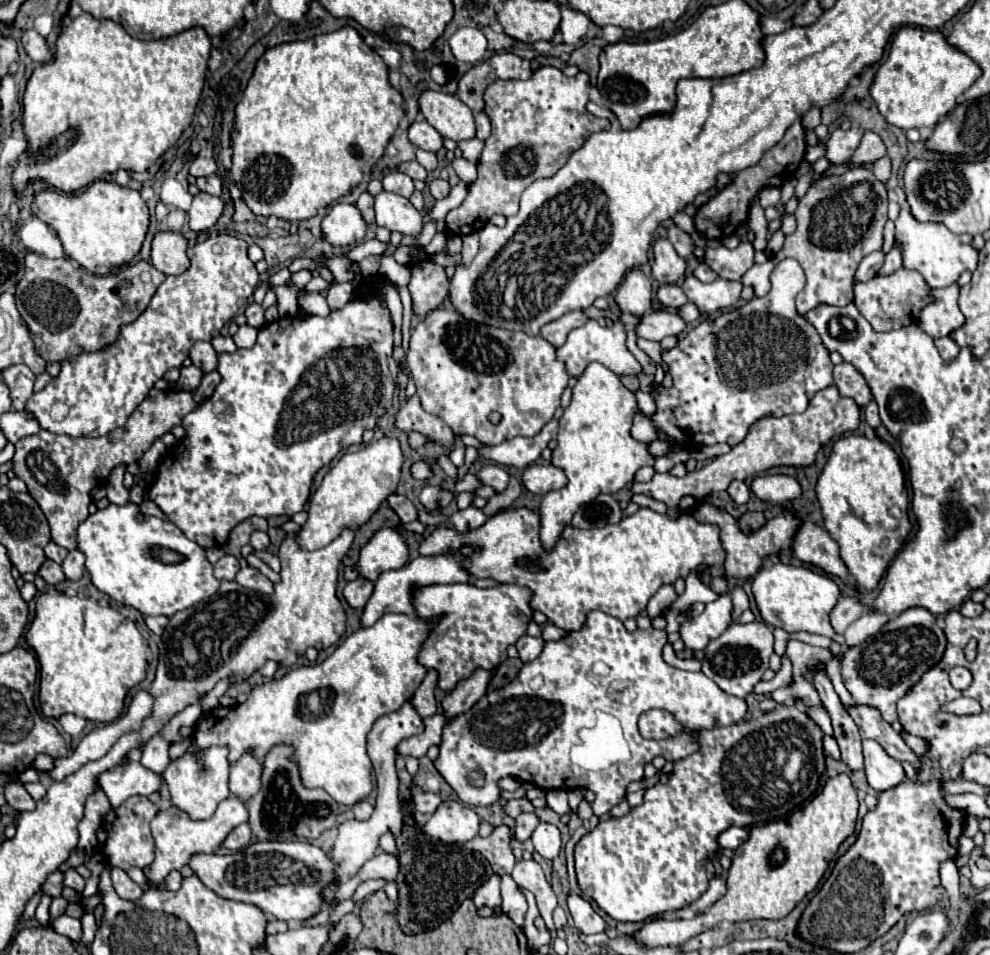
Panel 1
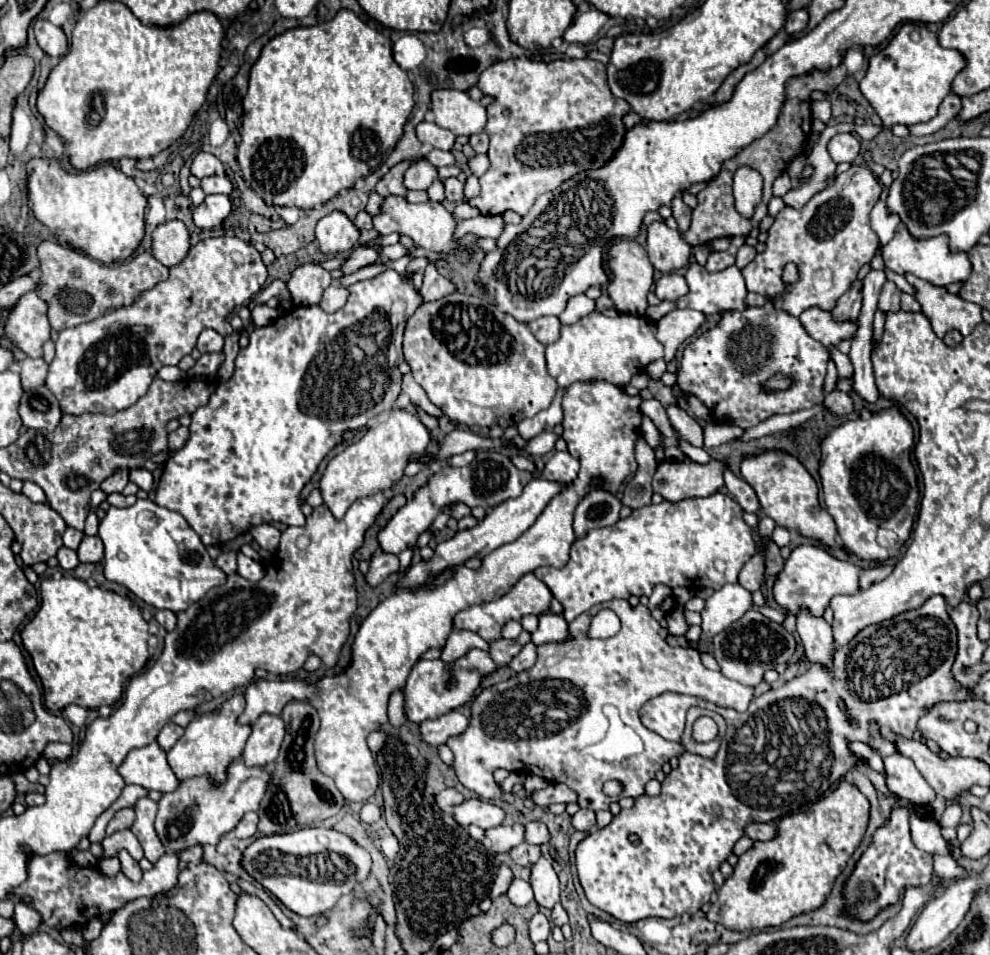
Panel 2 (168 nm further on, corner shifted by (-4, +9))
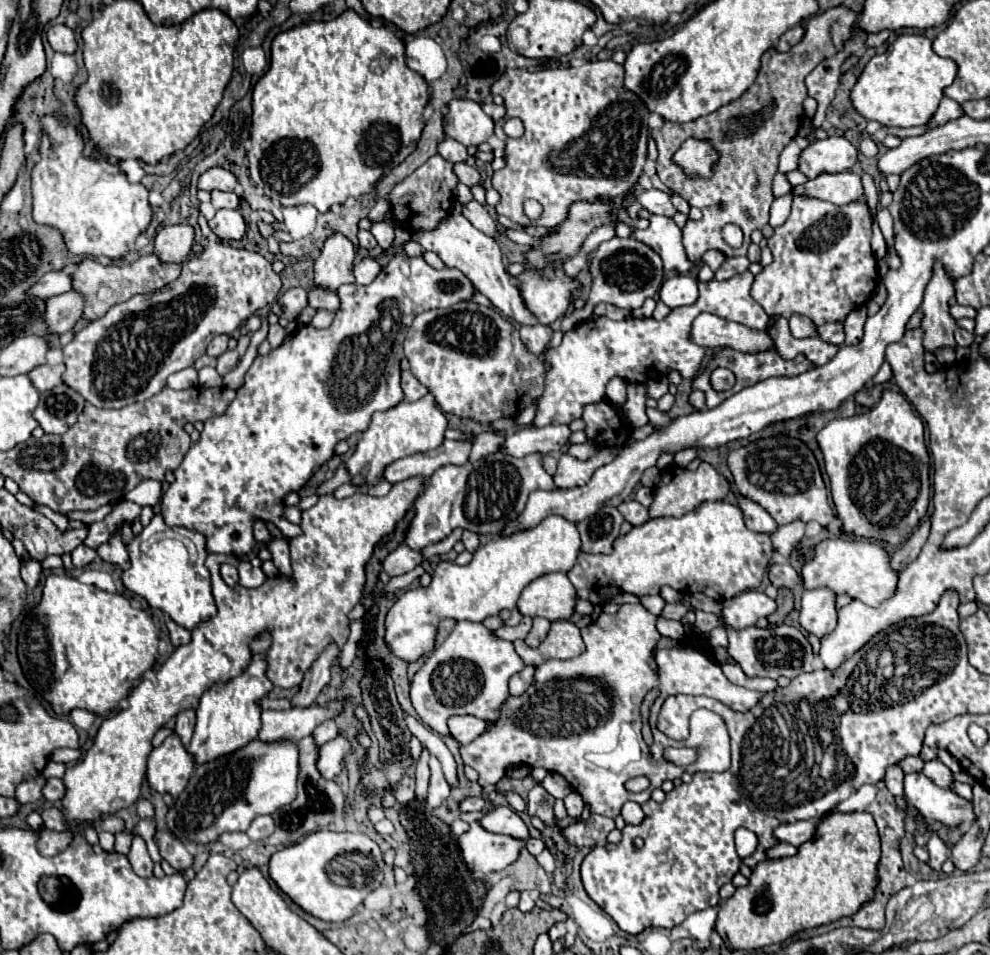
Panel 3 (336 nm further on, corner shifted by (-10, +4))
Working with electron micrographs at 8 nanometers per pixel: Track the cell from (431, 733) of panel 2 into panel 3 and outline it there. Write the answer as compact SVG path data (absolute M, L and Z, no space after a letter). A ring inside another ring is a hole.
M456 716L448 720L448 728L454 740L458 740L460 744L470 744L486 730L486 722L476 716Z

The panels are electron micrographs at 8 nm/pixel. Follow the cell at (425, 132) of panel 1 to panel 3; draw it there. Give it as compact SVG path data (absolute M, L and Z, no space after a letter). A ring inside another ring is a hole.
M444 136L438 142L438 154L442 158L446 158L448 162L464 162L468 158L466 146L460 144L460 142L456 142L456 140L452 140L452 138L448 138L448 136Z

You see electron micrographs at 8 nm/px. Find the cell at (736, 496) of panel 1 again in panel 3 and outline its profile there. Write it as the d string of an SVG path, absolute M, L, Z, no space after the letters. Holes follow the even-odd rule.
M734 492L734 494L736 494L736 500L738 500L738 506L740 506L742 514L744 514L744 524L750 530L754 530L754 532L766 532L766 534L770 534L770 532L776 530L774 518L760 504L756 504L754 500L750 500L750 498L746 498L746 496L738 494L738 492Z

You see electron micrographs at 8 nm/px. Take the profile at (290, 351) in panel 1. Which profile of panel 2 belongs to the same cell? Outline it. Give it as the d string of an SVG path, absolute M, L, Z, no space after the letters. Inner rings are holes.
M386 269L386 271L382 271L380 275L376 275L368 281L358 281L358 283L350 285L348 293L350 295L348 295L346 307L332 313L332 315L324 313L318 305L294 307L288 313L284 313L282 317L278 317L278 321L274 321L272 325L258 327L254 333L250 333L250 345L246 349L240 349L240 353L236 357L236 369L234 369L234 375L230 377L230 381L220 383L216 393L210 397L210 403L192 413L190 439L186 441L186 445L178 453L168 457L164 473L162 473L160 483L156 487L156 499L154 501L160 507L166 507L170 511L180 513L190 523L190 527L200 535L204 545L222 545L222 543L232 541L238 535L246 533L254 525L262 525L262 523L280 521L284 525L302 527L306 523L306 519L300 511L300 491L310 481L310 477L316 473L320 461L330 453L330 449L334 449L342 441L344 431L360 429L368 423L368 419L372 419L378 413L384 413L384 411L394 407L396 395L398 395L400 385L402 385L402 373L398 371L396 339L402 339L404 325L408 321L408 317L418 309L418 305L424 303L424 299L418 293L418 289L412 285L412 275L410 273L398 273L394 269Z

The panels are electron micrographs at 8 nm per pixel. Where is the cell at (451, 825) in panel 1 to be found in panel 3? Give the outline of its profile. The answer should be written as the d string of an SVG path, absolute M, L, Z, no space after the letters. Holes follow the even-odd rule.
M494 806L478 820L480 826L494 834L508 834L512 838L528 840L528 828L510 806Z

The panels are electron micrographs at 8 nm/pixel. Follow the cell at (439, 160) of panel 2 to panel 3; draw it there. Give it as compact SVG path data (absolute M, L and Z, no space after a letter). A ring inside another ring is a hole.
M458 162L454 164L454 174L458 176L458 180L466 186L474 186L474 184L480 184L480 174L476 168L468 166L466 162Z

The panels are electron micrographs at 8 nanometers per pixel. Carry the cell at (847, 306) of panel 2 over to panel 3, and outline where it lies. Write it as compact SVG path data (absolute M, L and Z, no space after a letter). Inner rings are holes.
M844 322L822 324L822 326L818 326L818 332L820 332L820 338L826 342L832 342L838 346L844 344Z

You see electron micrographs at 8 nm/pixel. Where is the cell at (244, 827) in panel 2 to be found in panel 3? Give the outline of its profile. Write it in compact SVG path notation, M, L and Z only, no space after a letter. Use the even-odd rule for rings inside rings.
M258 816L252 824L250 824L250 828L248 828L248 838L250 840L266 840L270 834L272 834L272 830L274 830L274 820L272 820L272 816Z

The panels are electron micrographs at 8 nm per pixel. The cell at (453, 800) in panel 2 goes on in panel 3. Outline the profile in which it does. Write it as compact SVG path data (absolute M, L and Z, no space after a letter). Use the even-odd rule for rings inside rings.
M464 798L460 802L460 812L478 812L486 806L486 802L482 798Z

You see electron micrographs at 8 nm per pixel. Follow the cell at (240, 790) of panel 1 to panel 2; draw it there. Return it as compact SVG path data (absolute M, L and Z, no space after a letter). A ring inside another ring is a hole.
M262 713L252 725L252 733L246 741L242 759L246 765L268 765L274 763L286 735L286 723L280 715Z

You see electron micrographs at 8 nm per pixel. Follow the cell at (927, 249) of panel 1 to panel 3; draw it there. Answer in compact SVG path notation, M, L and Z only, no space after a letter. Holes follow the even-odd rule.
M934 262L932 278L924 290L924 302L922 302L922 326L924 326L924 348L928 352L940 348L940 346L952 346L954 342L954 328L956 320L948 314L948 300L954 296L954 278L946 270L942 262Z

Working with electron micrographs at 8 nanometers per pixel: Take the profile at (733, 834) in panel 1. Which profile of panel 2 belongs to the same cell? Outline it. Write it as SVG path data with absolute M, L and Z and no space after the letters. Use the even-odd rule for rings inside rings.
M750 823L746 827L746 835L754 841L770 841L778 835L778 829L776 823Z

